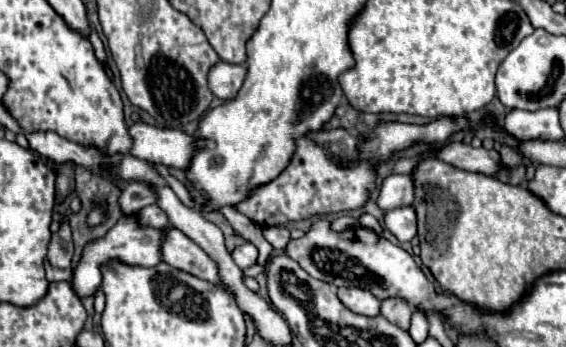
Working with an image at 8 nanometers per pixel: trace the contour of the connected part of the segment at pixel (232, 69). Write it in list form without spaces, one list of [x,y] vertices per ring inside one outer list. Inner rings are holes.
[[[219,62],[209,72],[209,88],[217,98],[233,100],[233,98],[237,98],[237,92],[243,86],[245,76],[247,76],[245,64]]]

